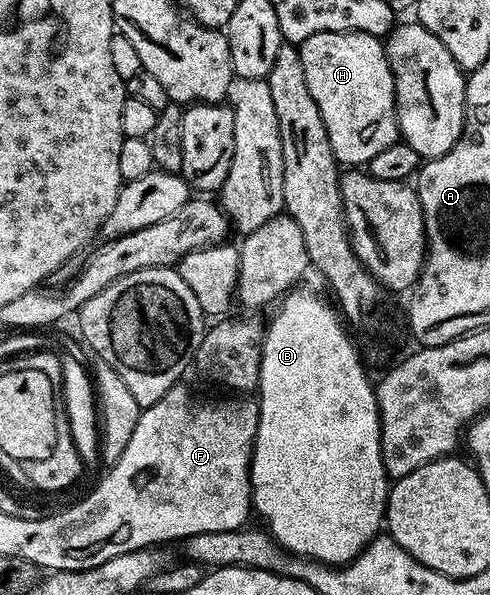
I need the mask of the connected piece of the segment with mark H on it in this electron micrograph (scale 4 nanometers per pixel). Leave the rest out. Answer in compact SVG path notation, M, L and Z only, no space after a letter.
M360 31L313 33L313 37L298 44L298 49L309 93L313 93L313 101L317 101L321 121L325 121L325 129L329 133L329 145L333 145L333 153L340 164L366 165L377 153L400 142L399 122L395 112L395 82L387 60L387 48L380 36Z

